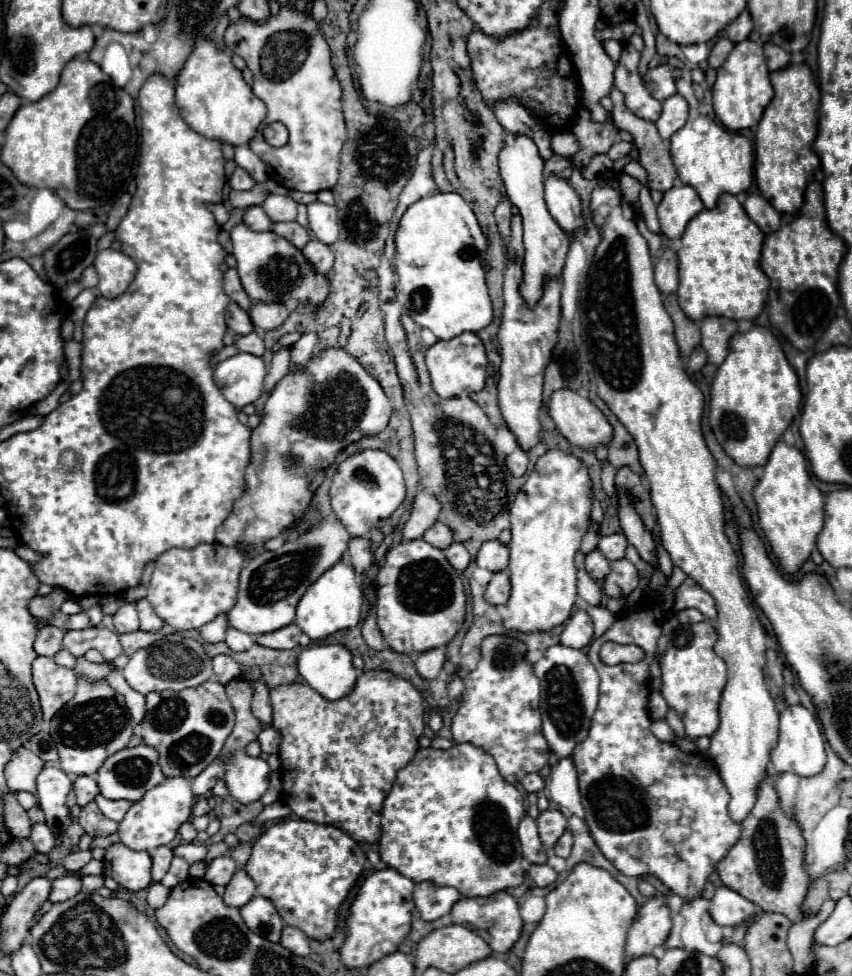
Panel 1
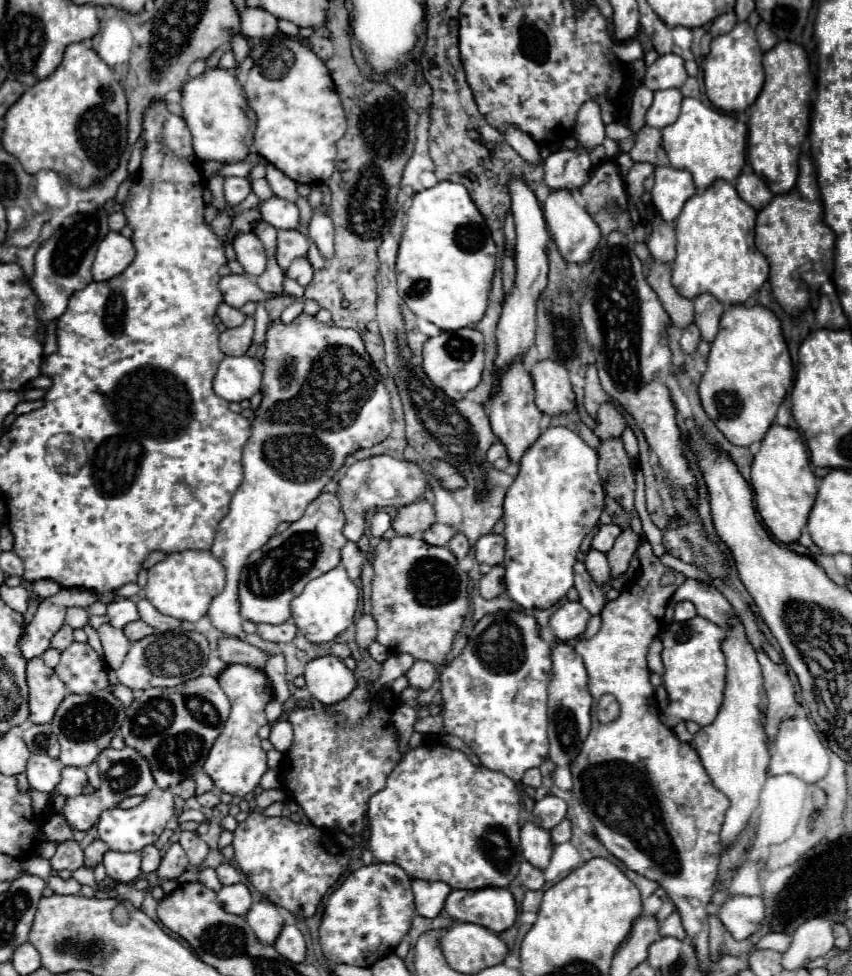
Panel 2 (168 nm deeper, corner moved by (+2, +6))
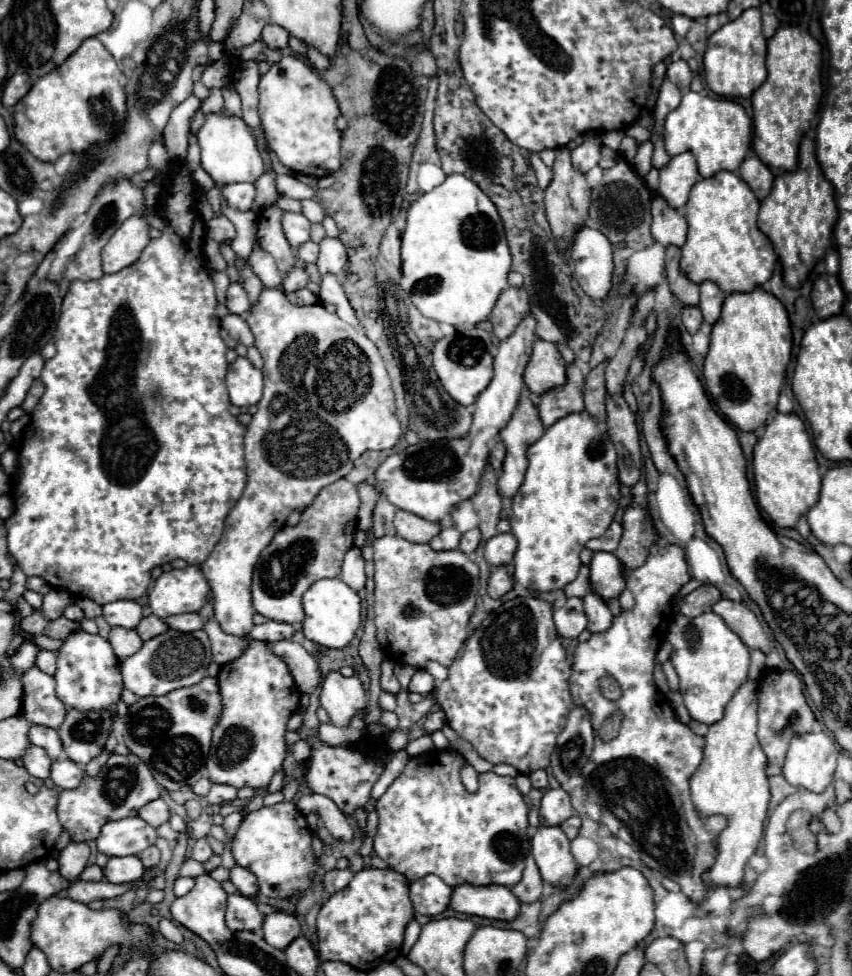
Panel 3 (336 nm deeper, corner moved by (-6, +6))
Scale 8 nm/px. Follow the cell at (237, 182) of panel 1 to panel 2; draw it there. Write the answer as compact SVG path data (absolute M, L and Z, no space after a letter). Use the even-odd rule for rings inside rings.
M225 178L225 200L229 206L235 206L243 202L251 194L251 182L249 178Z

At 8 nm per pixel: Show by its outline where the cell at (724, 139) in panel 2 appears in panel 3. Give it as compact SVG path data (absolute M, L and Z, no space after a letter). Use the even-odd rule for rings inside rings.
M687 92L681 104L665 118L665 148L669 156L691 150L697 158L697 168L703 178L719 170L735 172L745 160L751 146L751 120L745 110L727 98L709 98L699 92Z

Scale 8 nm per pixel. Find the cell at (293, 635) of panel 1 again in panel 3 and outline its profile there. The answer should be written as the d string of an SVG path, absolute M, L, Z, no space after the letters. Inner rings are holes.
M267 620L259 626L253 626L253 630L249 632L249 636L253 640L267 640L267 642L277 642L277 640L289 640L293 636L295 628L291 624L285 622L275 622L275 620Z

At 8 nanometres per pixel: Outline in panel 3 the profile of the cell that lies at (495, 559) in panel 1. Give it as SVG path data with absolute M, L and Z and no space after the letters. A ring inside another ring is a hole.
M497 534L485 544L485 560L493 566L511 564L517 550L517 540L513 534Z

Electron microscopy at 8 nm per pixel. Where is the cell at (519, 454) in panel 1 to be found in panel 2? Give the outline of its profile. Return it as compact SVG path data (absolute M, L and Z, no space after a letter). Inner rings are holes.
M495 442L489 452L487 452L487 460L497 468L497 470L507 470L511 460L509 460L509 454L507 454L507 448L501 444L501 442Z

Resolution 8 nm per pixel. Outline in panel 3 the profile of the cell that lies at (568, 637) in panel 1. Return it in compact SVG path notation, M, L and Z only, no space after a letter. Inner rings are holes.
M569 598L565 606L553 610L553 622L563 638L577 638L587 628L587 616L583 612L581 598Z

